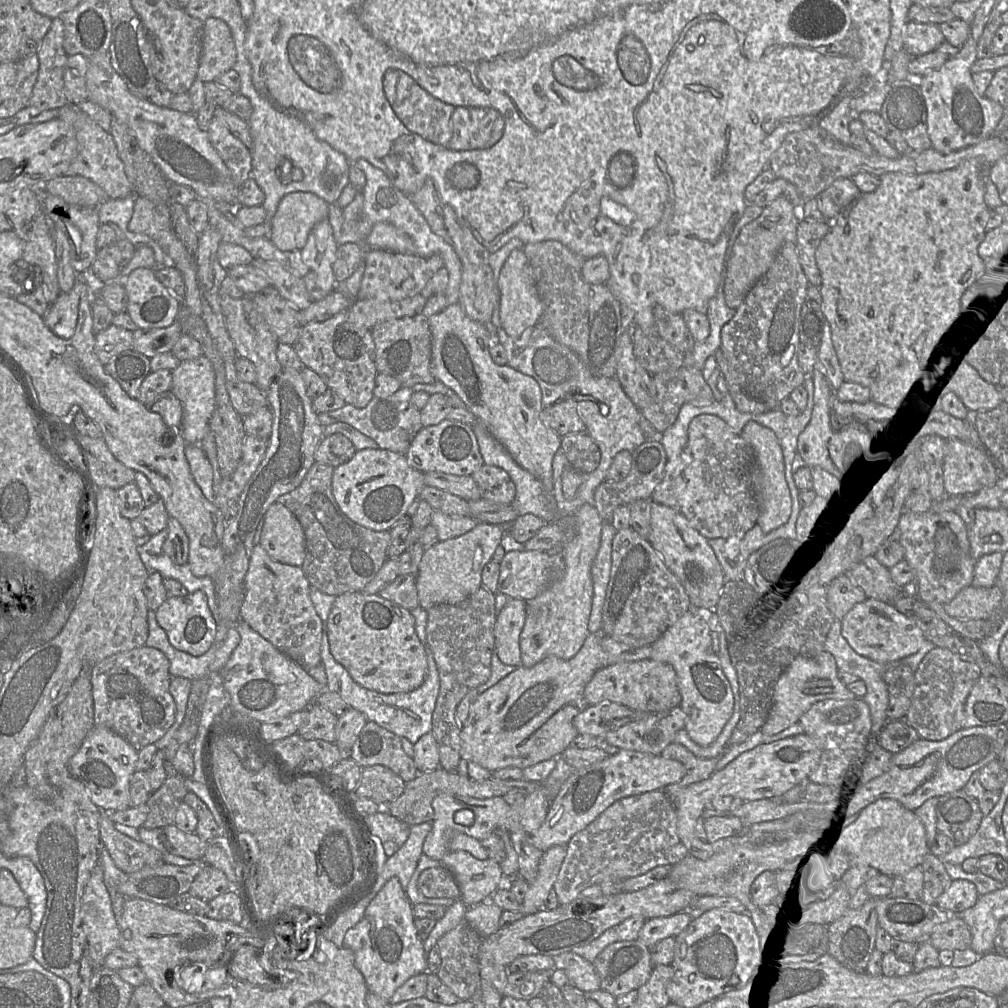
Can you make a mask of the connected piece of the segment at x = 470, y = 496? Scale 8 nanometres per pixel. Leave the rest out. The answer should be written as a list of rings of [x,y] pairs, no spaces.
[[[442,472],[424,473],[426,486],[432,486],[454,494],[466,501],[481,498],[481,492],[471,475],[458,476]]]

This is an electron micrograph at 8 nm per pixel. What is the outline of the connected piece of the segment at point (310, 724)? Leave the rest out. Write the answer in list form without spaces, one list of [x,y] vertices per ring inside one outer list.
[[[310,703],[307,719],[298,730],[298,734],[306,740],[324,740],[336,743],[335,726],[338,717],[325,707]]]

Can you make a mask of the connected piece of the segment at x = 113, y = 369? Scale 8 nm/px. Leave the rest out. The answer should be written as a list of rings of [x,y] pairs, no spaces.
[[[133,349],[116,355],[104,368],[133,399],[138,398],[140,386],[151,372],[150,358]]]

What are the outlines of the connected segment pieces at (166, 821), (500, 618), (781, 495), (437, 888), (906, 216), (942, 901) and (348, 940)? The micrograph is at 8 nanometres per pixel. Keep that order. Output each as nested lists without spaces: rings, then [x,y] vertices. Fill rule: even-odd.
[[[168,775],[161,787],[150,795],[146,803],[149,811],[144,828],[163,828],[174,824],[177,808],[189,792],[183,779],[181,775]]]
[[[511,598],[497,614],[494,625],[495,651],[505,665],[521,666],[520,634],[526,618],[526,601]]]
[[[749,421],[744,426],[741,436],[751,445],[754,452],[751,486],[759,505],[757,522],[764,531],[772,531],[782,526],[789,519],[792,510],[791,494],[785,478],[782,447],[771,429],[755,421]]]
[[[444,866],[424,870],[417,887],[427,898],[460,899],[460,889],[454,875]]]
[[[982,157],[961,162],[955,168],[941,172],[924,174],[906,174],[889,172],[879,177],[877,189],[861,195],[843,209],[831,223],[829,233],[823,238],[816,250],[816,261],[822,275],[820,290],[822,309],[832,331],[833,344],[841,364],[844,379],[858,383],[869,389],[871,401],[887,407],[902,406],[908,397],[922,395],[936,389],[939,378],[947,367],[955,361],[956,345],[962,326],[962,307],[967,288],[978,283],[987,261],[978,253],[978,247],[984,240],[990,208],[984,200],[985,178],[989,174],[989,165]]]
[[[964,879],[952,880],[939,896],[936,905],[951,914],[957,914],[975,905],[978,900],[976,886]]]
[[[398,878],[388,880],[373,897],[361,921],[346,932],[344,947],[353,951],[355,966],[361,972],[368,991],[384,1002],[389,1002],[394,992],[409,978],[427,970],[426,953],[414,925],[412,904]]]

